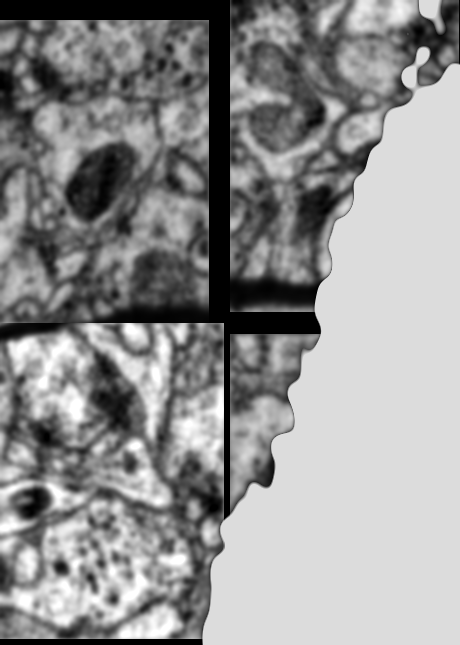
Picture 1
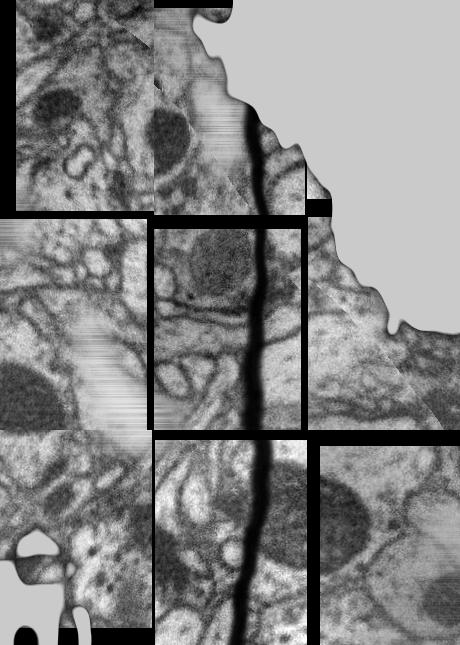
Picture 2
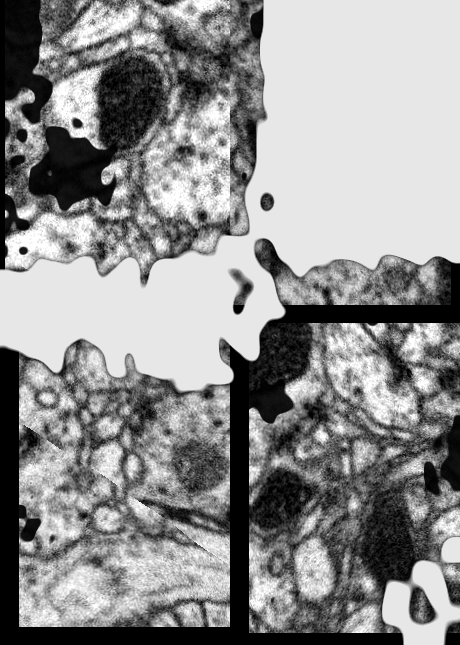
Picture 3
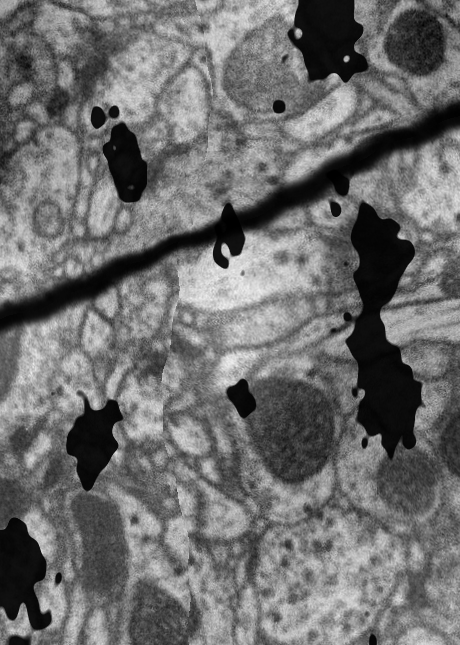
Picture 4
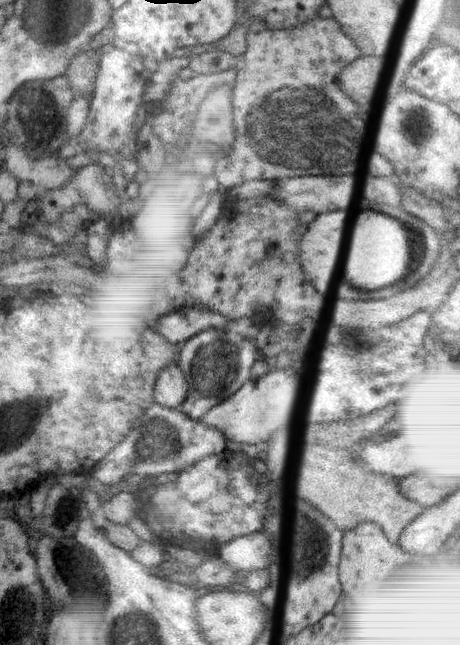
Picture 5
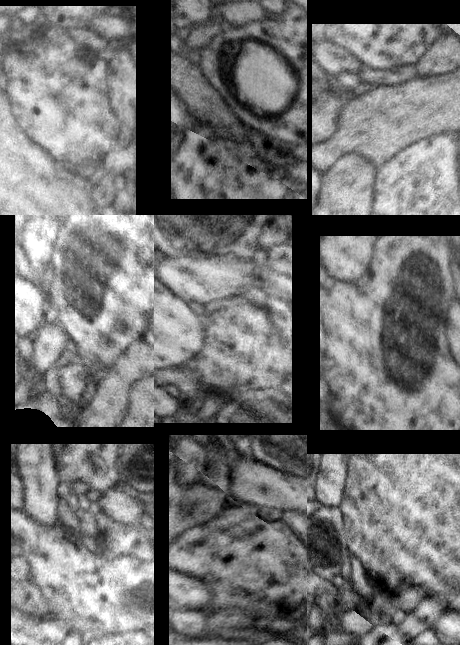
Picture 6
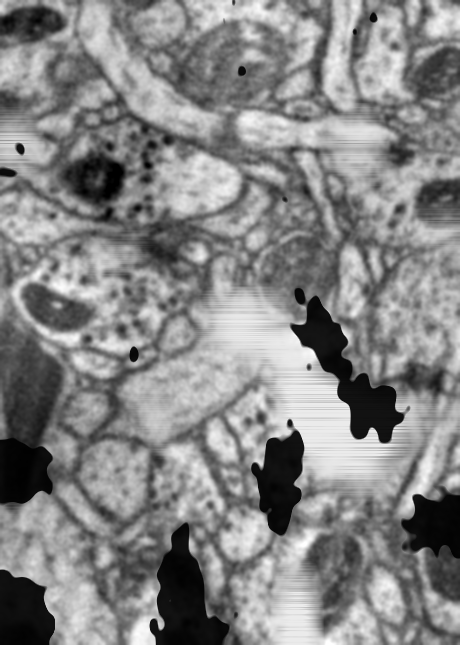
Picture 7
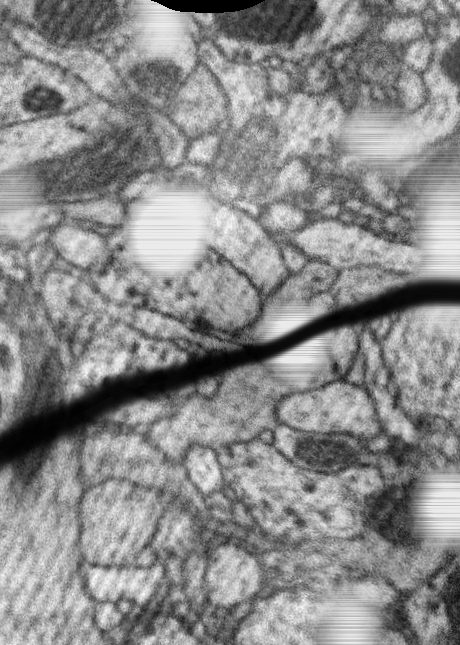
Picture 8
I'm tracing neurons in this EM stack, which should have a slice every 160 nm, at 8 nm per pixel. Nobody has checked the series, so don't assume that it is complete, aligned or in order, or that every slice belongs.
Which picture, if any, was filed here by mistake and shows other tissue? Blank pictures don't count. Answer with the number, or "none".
none

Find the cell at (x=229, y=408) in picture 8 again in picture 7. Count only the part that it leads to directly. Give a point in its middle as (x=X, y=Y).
(x=153, y=405)

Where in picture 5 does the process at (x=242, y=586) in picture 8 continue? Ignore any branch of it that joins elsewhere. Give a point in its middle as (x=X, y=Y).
(x=233, y=616)

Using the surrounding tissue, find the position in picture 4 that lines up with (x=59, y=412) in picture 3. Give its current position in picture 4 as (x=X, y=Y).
(x=56, y=176)

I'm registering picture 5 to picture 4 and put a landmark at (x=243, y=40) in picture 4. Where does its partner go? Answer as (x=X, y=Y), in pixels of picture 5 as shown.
(x=276, y=103)

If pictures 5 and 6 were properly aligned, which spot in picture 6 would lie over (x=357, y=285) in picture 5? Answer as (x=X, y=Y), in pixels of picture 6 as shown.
(x=271, y=118)

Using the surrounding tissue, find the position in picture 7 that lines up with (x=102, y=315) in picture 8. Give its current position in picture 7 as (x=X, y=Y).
(x=69, y=220)

